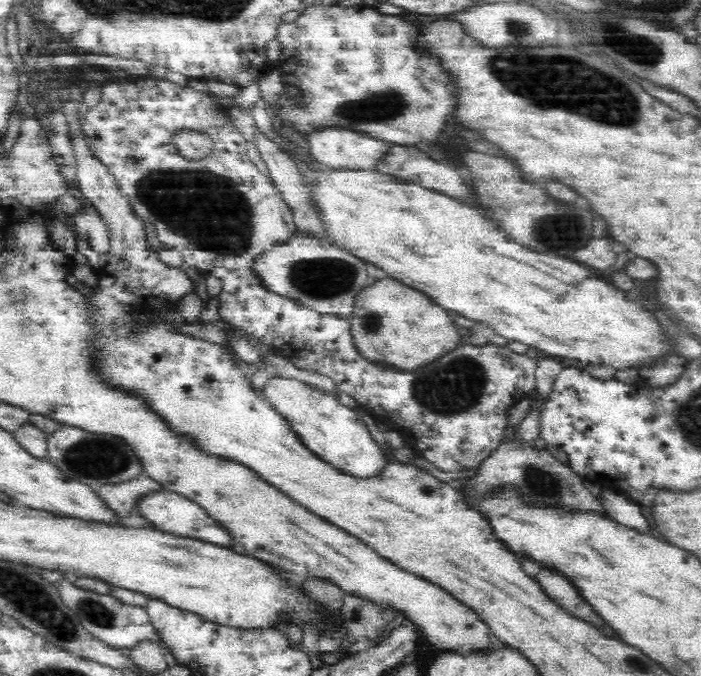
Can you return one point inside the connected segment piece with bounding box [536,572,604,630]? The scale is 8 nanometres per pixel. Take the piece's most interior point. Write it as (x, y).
(555, 587)

